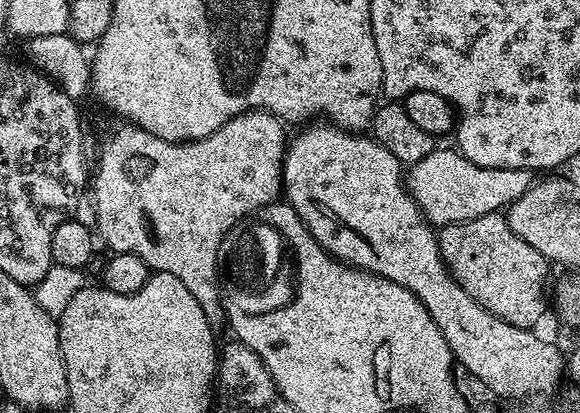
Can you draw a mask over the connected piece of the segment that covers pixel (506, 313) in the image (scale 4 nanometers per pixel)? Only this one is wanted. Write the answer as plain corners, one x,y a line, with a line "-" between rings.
500,212
488,213
479,219
460,221
454,225
440,226
437,242
441,247
441,258
449,269
450,275
461,284
463,291
471,295
491,315
499,315
507,323
515,327
536,330
537,324
545,317
545,284
549,281
550,262
531,243
523,243
515,231
511,231
508,220

